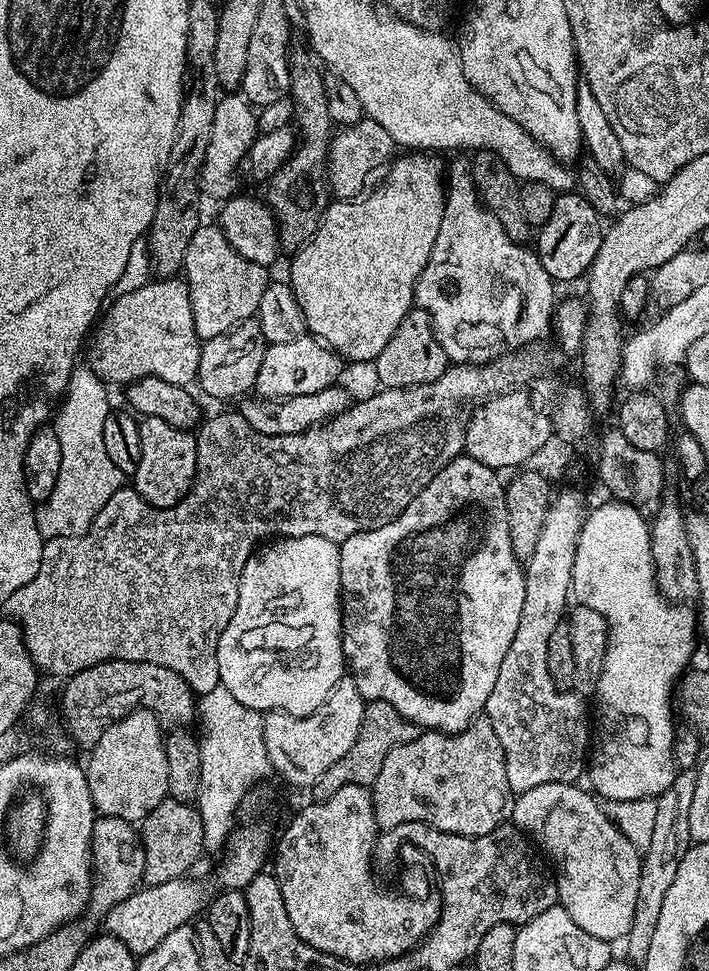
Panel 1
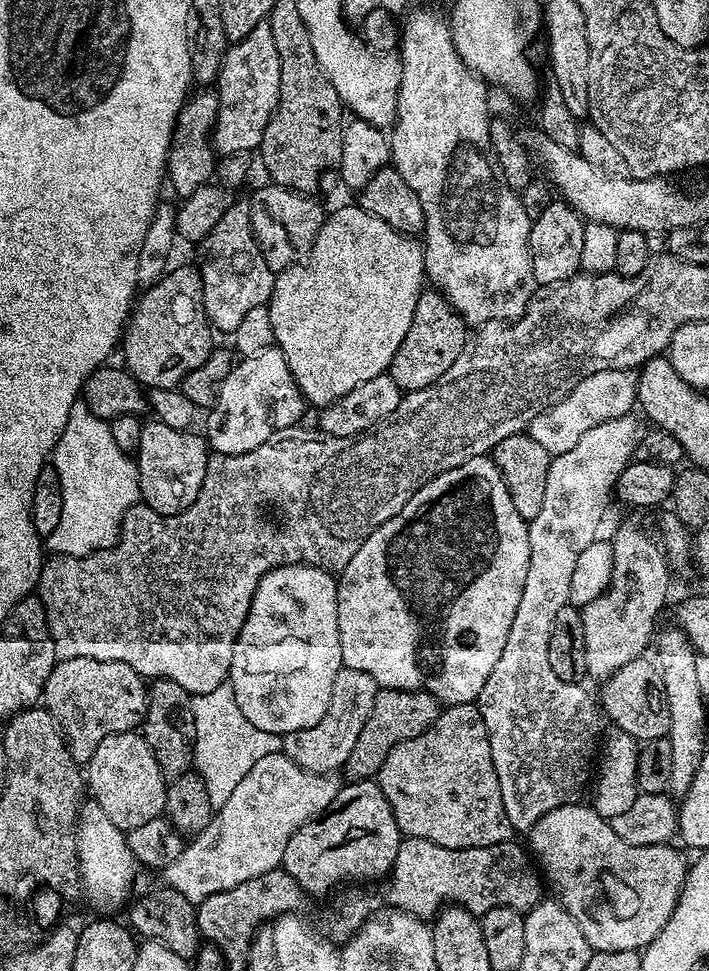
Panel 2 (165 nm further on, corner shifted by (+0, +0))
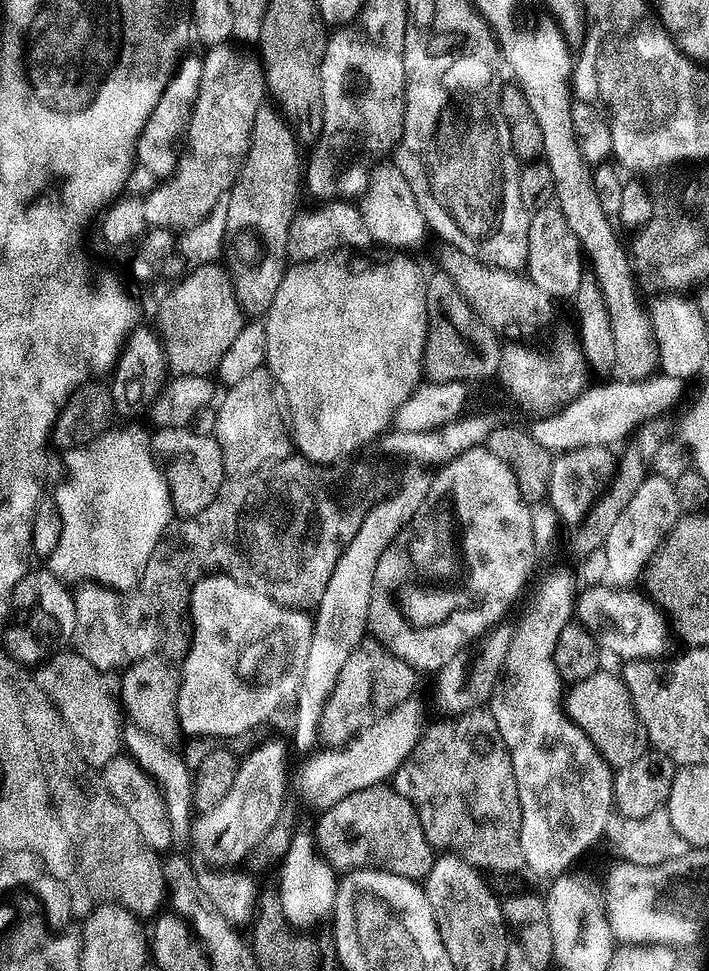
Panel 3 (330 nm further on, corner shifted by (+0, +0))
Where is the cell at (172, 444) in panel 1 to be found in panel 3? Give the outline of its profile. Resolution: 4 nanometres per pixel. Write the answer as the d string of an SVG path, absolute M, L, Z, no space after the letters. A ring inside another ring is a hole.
M191 427L155 429L150 441L152 455L162 465L164 481L168 486L172 511L177 517L197 516L216 496L217 490L226 479L220 447L208 434Z

